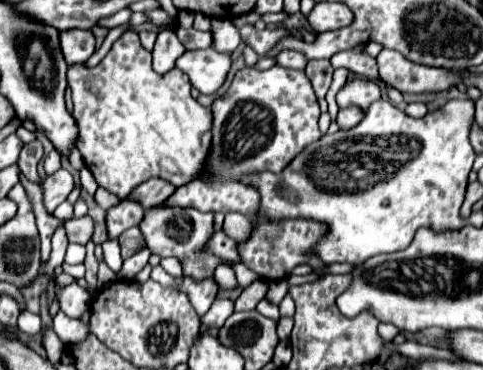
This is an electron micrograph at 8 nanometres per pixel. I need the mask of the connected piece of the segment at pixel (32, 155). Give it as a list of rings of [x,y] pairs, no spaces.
[[[35,139],[27,145],[23,145],[21,149],[21,155],[19,155],[19,169],[25,173],[25,177],[37,185],[41,185],[41,179],[39,179],[39,173],[37,173],[37,159],[43,157],[43,145]]]

